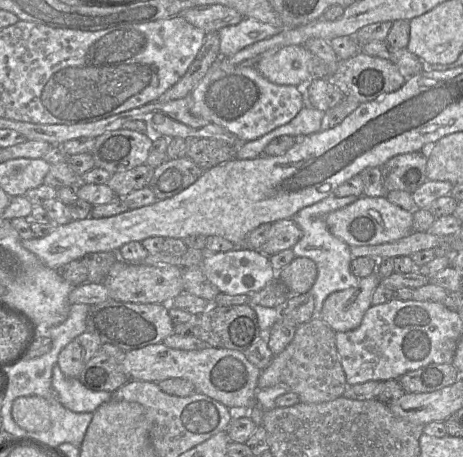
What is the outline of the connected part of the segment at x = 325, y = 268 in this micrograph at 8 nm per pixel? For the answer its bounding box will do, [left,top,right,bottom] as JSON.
[292,195,360,316]

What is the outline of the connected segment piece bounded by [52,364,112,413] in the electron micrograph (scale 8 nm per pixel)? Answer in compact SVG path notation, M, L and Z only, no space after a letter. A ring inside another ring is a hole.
M57 364L52 371L52 387L59 402L76 413L94 413L102 404L112 399L111 392L91 390L78 378L65 376Z

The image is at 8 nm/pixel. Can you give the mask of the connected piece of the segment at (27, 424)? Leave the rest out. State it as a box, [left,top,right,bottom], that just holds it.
[12,395,51,431]

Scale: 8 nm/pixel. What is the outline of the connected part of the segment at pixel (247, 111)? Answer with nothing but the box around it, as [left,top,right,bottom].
[189,59,306,141]

